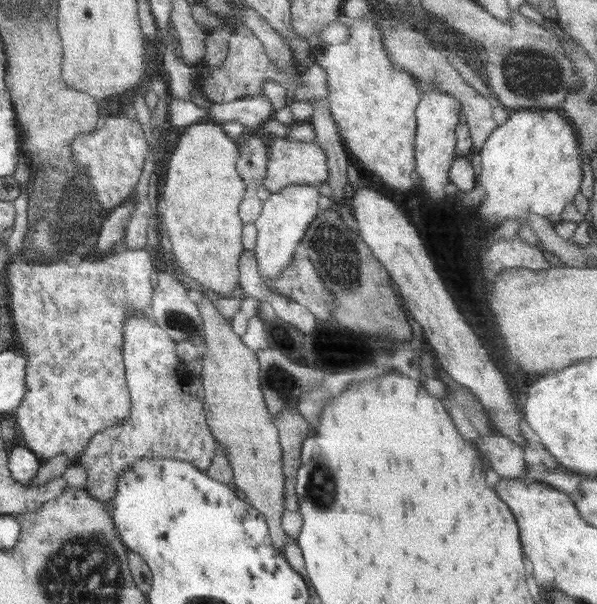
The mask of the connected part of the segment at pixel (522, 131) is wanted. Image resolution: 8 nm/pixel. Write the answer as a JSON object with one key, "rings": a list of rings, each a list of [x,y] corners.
{"rings":[[[512,110],[505,122],[495,126],[477,153],[481,168],[474,180],[483,187],[484,196],[475,209],[475,215],[492,230],[503,224],[507,218],[525,221],[527,211],[546,217],[561,214],[566,204],[580,192],[581,144],[571,124],[554,110]]]}

